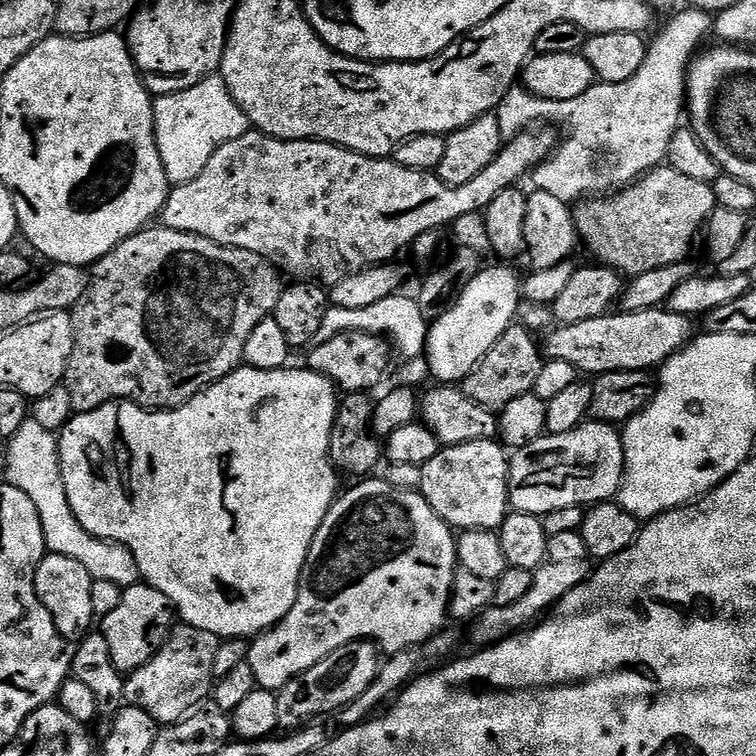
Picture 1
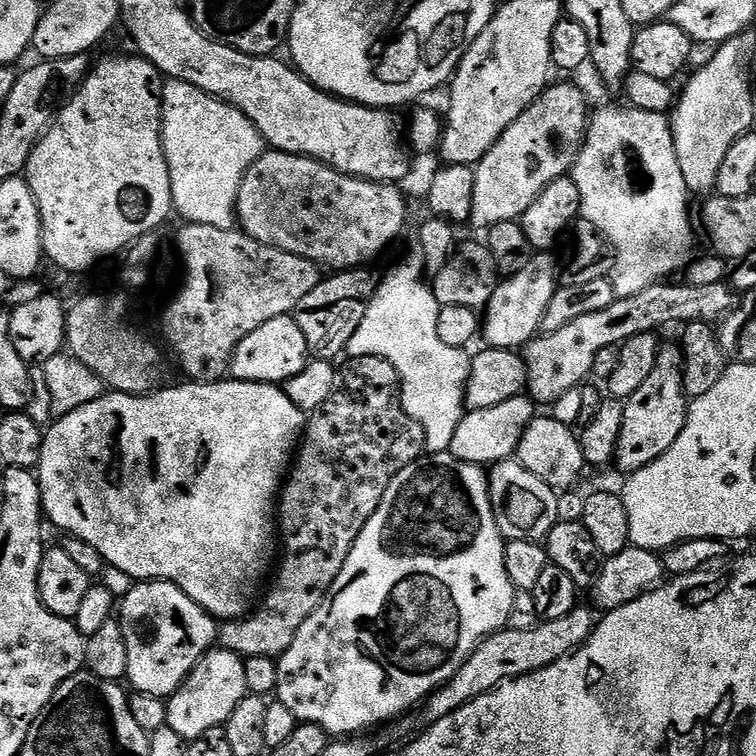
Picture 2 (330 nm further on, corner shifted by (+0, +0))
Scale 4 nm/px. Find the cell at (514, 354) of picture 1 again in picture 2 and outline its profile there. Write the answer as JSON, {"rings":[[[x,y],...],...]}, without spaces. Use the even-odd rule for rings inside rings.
{"rings":[[[661,282],[641,292],[635,292],[632,296],[621,296],[613,304],[606,306],[604,310],[594,310],[594,314],[582,314],[582,318],[574,318],[574,322],[562,326],[562,330],[533,336],[522,349],[526,374],[528,375],[527,395],[531,396],[537,405],[550,406],[554,402],[558,402],[558,398],[562,398],[562,394],[580,388],[592,376],[594,358],[598,358],[600,351],[616,348],[640,332],[660,330],[663,324],[672,324],[675,320],[680,320],[679,322],[700,320],[703,324],[715,325],[717,322],[723,322],[738,303],[737,293],[727,283],[715,284],[714,286],[694,286],[687,282],[672,283]]]}

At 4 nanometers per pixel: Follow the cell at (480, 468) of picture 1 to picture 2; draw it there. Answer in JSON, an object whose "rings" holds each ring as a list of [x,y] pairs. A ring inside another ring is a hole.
{"rings":[[[513,458],[501,464],[491,465],[487,473],[488,490],[492,493],[492,503],[498,509],[500,534],[505,541],[534,540],[547,541],[550,530],[561,519],[560,500],[557,489],[552,488],[538,474],[530,474],[526,466]]]}

